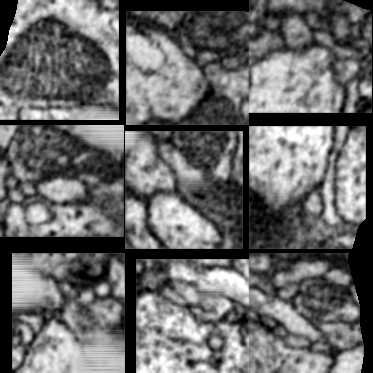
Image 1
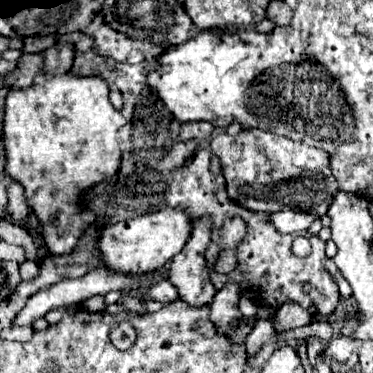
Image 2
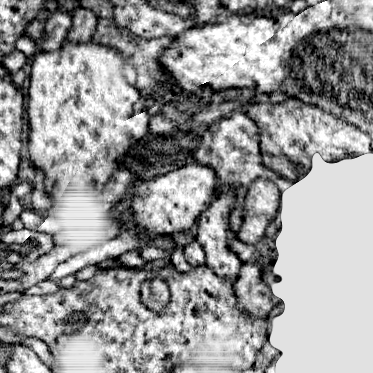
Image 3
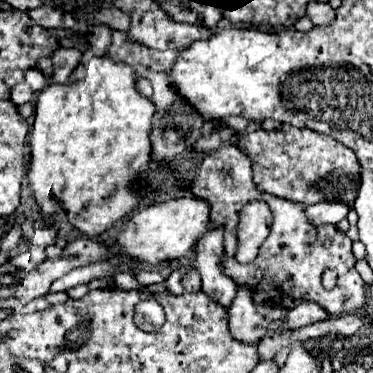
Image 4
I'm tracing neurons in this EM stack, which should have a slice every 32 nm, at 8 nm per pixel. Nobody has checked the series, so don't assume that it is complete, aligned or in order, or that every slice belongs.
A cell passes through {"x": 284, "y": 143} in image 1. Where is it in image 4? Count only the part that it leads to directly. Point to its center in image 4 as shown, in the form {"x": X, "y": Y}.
{"x": 93, "y": 125}

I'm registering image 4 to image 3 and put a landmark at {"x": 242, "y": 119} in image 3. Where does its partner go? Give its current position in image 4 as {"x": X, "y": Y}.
{"x": 233, "y": 149}

